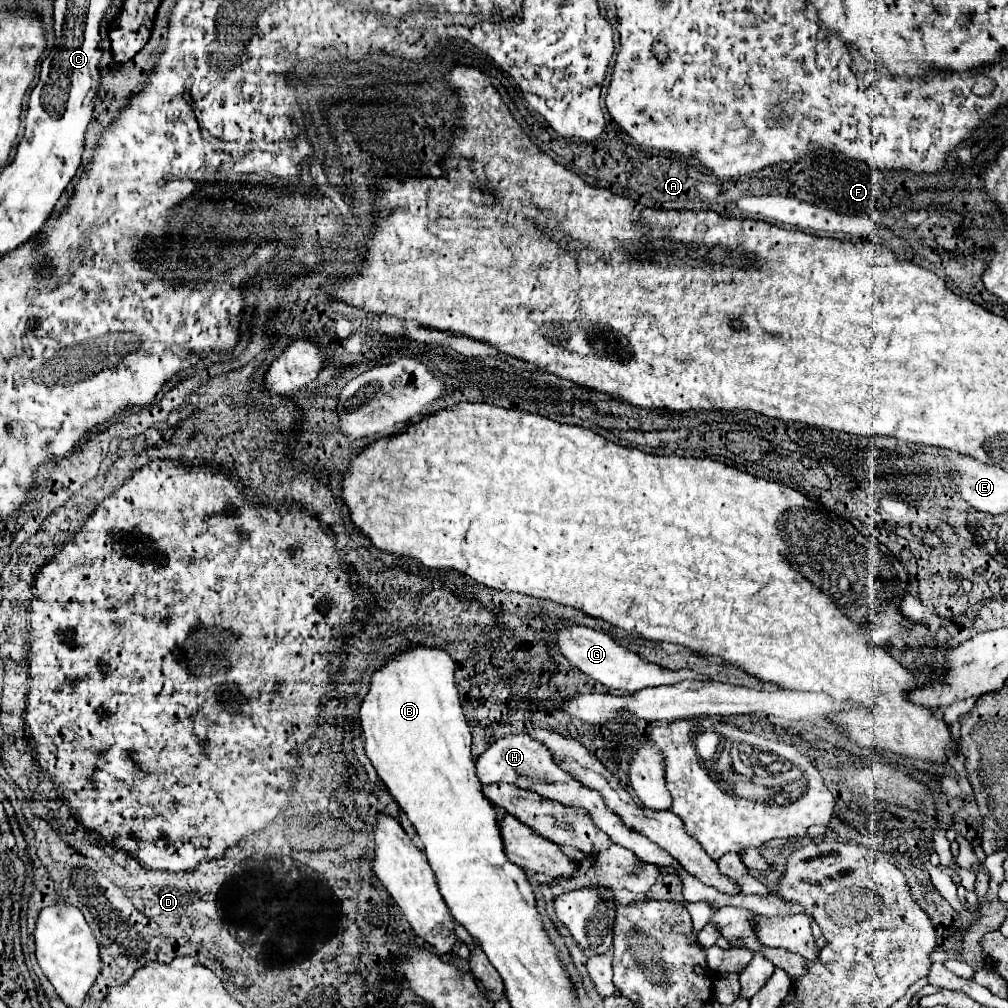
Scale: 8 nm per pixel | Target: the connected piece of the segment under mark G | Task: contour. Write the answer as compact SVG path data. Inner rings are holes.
M568 620L558 622L558 630L556 630L556 644L560 648L560 652L564 654L564 658L578 670L582 670L586 676L602 682L608 688L616 688L616 690L626 690L626 692L636 692L642 688L650 688L650 686L664 686L664 684L676 684L684 678L688 680L708 680L692 670L664 670L656 664L650 664L646 660L642 660L638 654L628 652L626 648L622 648L620 644L616 644L608 634L604 632L596 632L592 628L580 626L580 624L572 624Z

